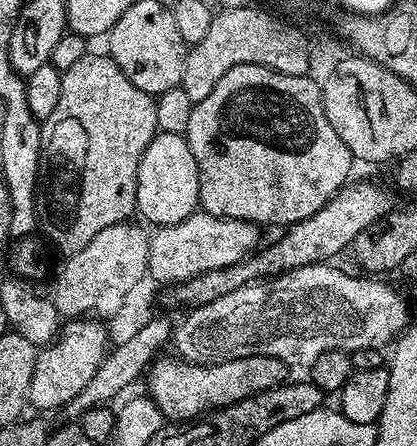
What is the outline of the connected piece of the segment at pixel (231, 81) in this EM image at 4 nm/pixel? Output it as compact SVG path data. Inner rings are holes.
M240 64L236 68L228 68L228 72L224 72L224 76L220 76L220 80L214 85L212 92L208 92L208 96L204 96L204 100L195 102L184 137L186 143L192 148L192 156L196 160L198 200L205 213L215 214L221 218L239 218L255 224L267 222L270 226L285 228L294 222L308 220L308 216L320 212L320 208L324 208L324 204L328 204L330 199L343 186L347 185L348 179L351 177L351 175L349 176L350 165L355 165L356 159L344 144L344 140L340 140L336 128L332 128L332 124L328 124L328 116L322 107L321 85L317 81L314 83L312 79L313 77L310 76L284 76L280 72L269 70L267 66Z

